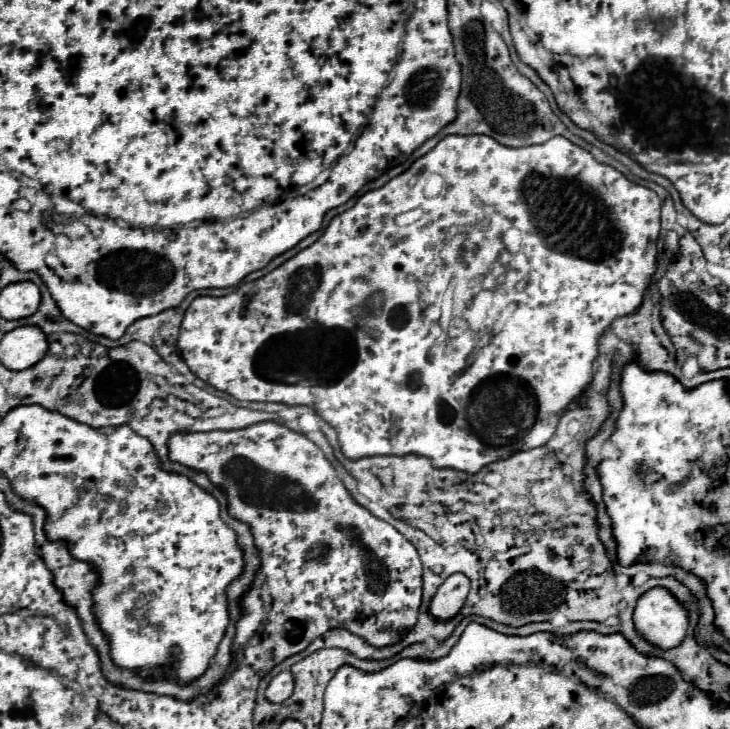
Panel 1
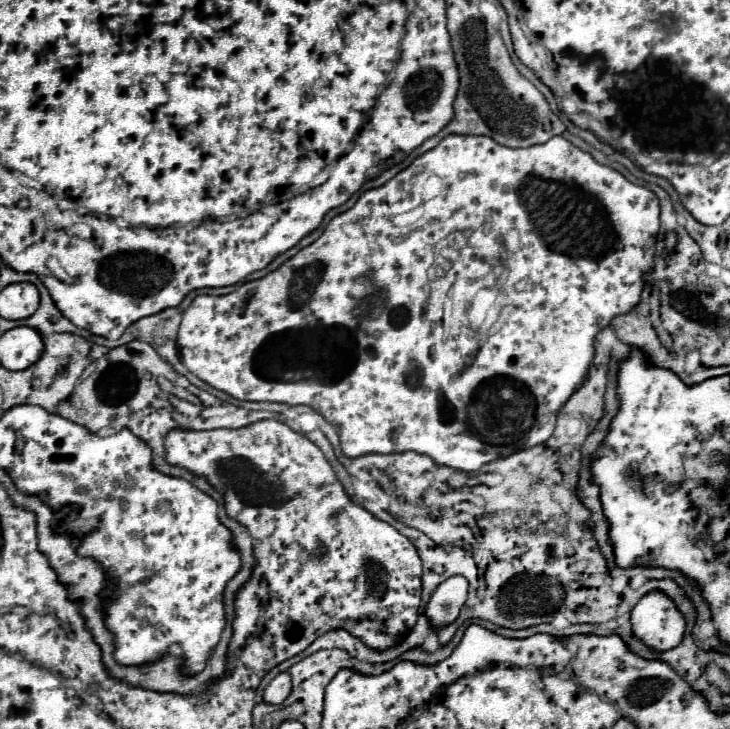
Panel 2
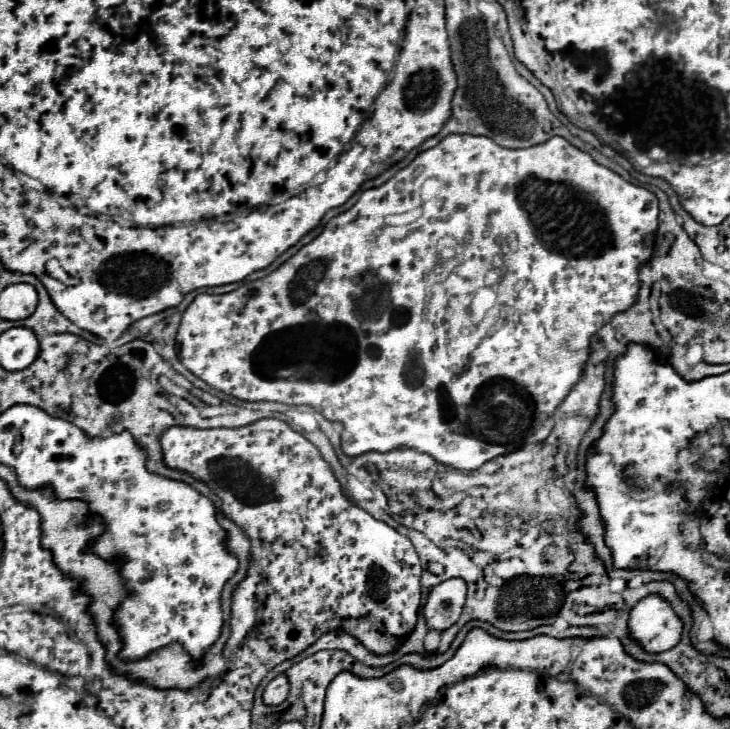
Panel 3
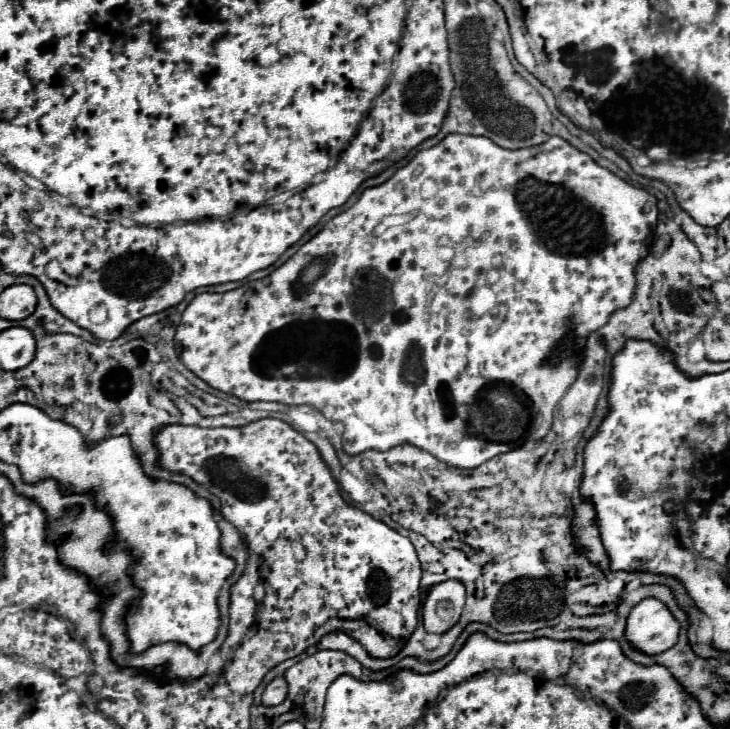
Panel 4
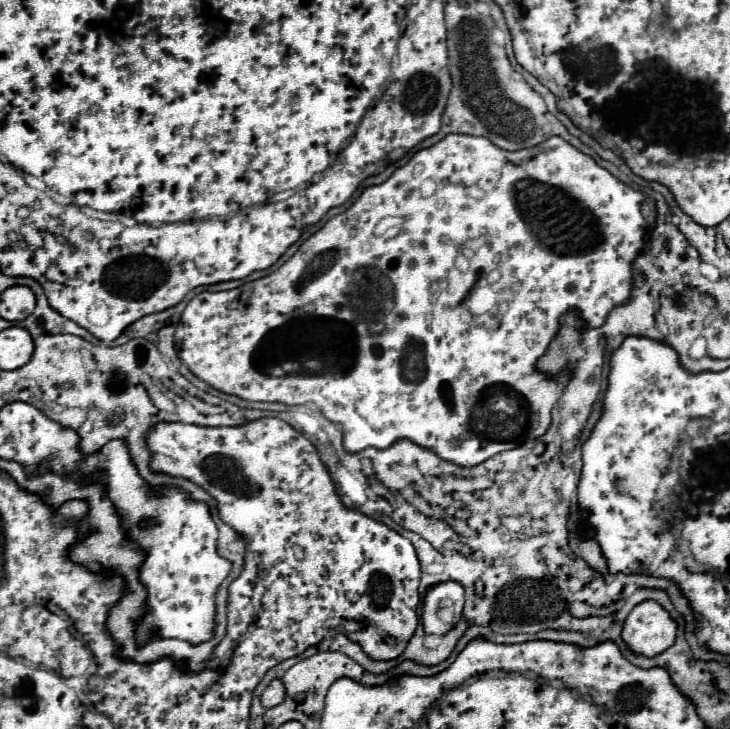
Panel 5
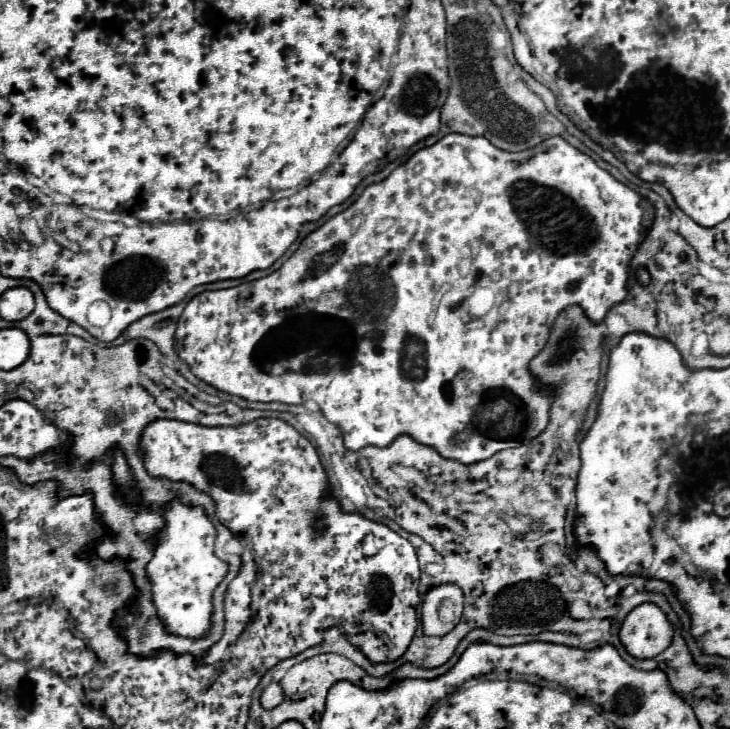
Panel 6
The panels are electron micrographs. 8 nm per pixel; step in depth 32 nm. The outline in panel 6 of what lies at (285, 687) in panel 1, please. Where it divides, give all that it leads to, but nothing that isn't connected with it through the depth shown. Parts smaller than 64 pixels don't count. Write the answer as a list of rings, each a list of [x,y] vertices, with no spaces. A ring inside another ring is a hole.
[[[270,684],[270,686],[266,686],[264,692],[262,692],[262,696],[260,696],[260,704],[262,704],[262,708],[266,708],[266,710],[276,708],[278,704],[282,704],[282,700],[284,700],[284,696],[282,696],[280,684]]]

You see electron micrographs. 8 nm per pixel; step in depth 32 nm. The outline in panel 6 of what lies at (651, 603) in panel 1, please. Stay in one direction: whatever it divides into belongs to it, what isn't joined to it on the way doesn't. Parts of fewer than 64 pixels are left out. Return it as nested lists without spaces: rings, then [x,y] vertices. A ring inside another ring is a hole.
[[[656,604],[636,606],[620,628],[620,642],[638,660],[654,658],[672,642],[674,628]]]

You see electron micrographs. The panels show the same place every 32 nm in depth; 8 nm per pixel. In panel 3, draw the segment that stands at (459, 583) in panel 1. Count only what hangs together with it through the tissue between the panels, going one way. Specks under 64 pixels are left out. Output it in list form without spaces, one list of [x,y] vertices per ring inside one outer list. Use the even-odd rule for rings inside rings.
[[[450,578],[434,586],[422,610],[426,628],[434,632],[444,632],[452,624],[456,624],[464,600],[466,600],[466,584],[460,578]]]

